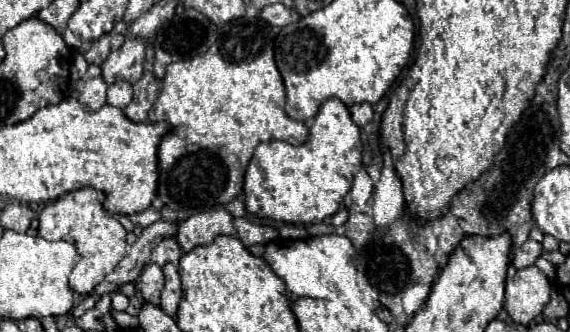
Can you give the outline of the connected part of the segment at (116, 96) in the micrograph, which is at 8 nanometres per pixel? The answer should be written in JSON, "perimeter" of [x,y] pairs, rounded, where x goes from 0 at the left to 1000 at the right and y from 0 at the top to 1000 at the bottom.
{"perimeter":[[[202,244],[198,256],[191,256],[191,274],[188,274],[191,316],[219,328],[230,310],[230,292],[233,292],[233,274],[230,274],[230,256],[223,244]]]}

